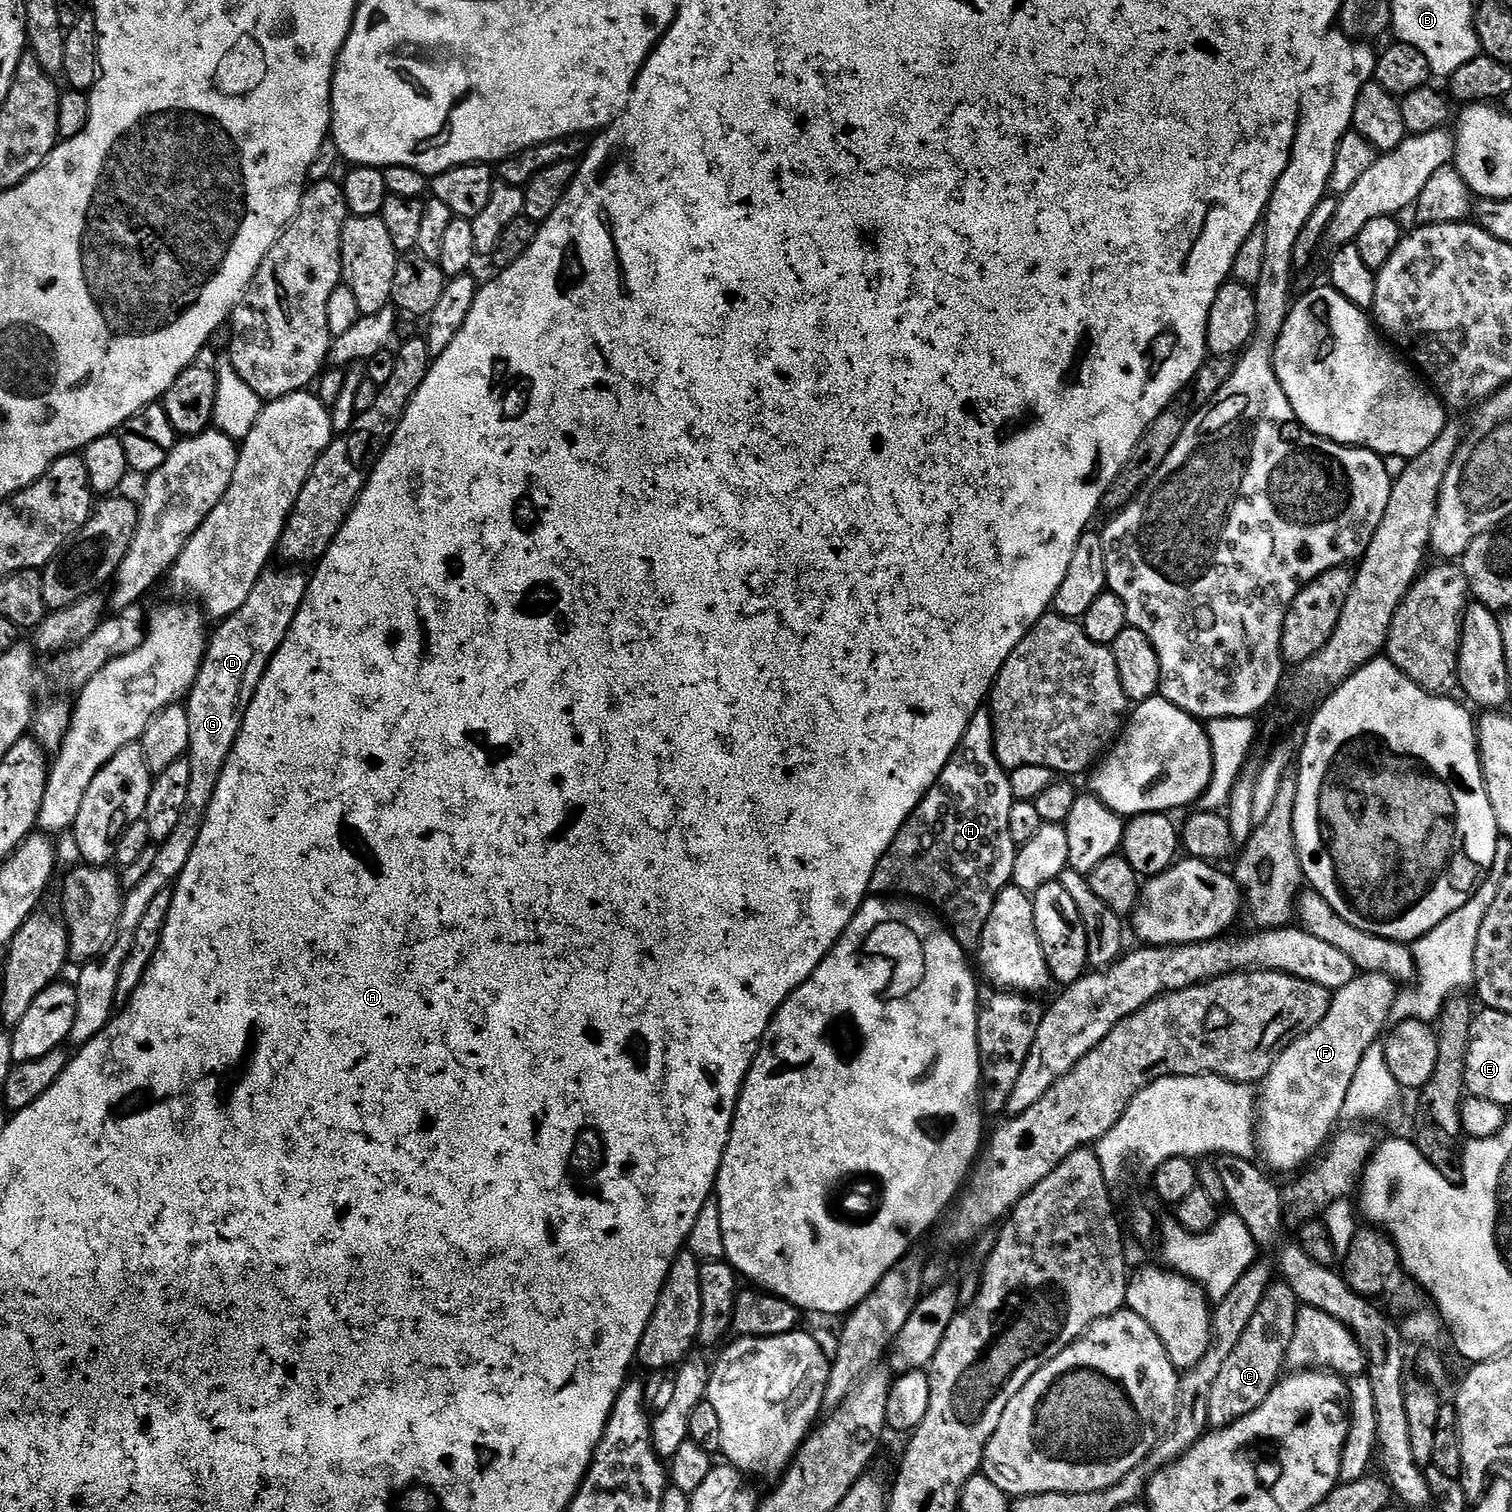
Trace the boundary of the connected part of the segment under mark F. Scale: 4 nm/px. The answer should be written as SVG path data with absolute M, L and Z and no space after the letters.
M1380 972L1353 975L1335 990L1326 1018L1322 1018L1322 1022L1318 1022L1318 1026L1314 1026L1314 1030L1307 1032L1301 1040L1295 1040L1278 1058L1270 1074L1264 1077L1264 1096L1262 1092L1258 1102L1258 1148L1264 1151L1269 1169L1278 1168L1282 1172L1303 1169L1329 1143L1334 1132L1332 1127L1343 1114L1343 1102L1354 1081L1355 1071L1367 1050L1381 1039L1380 1031L1389 1027L1388 1020L1393 1019L1392 1007L1396 1005L1397 995L1397 981Z

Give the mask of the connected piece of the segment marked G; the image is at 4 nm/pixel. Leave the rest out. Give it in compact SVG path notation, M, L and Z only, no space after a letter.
M191 688L186 697L188 710L188 725L190 726L190 742L186 759L190 766L190 782L186 794L185 808L182 810L178 826L166 840L158 847L158 856L154 864L156 872L152 872L152 880L136 892L136 900L144 900L150 908L148 896L155 892L158 896L165 891L164 883L175 881L180 871L186 866L190 854L194 850L194 842L198 842L198 834L202 830L204 816L212 801L214 790L218 786L218 778L222 774L222 766L234 746L240 733L240 721L234 708L228 706L228 690L194 690Z

